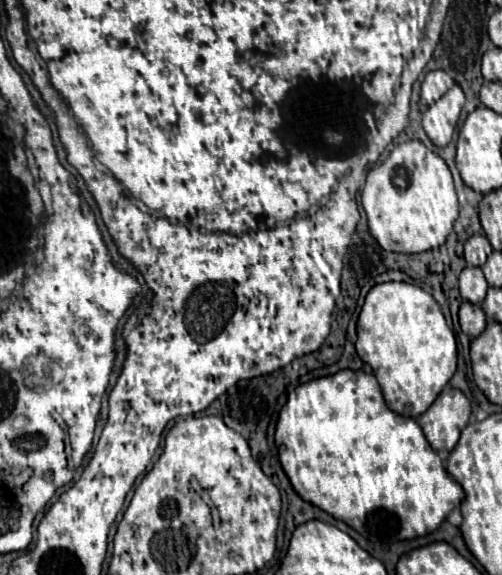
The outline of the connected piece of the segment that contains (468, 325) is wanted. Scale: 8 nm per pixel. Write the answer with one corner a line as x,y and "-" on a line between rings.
462,301
460,305
460,327
466,335
478,337
486,329
486,315
480,305
472,305
468,301

